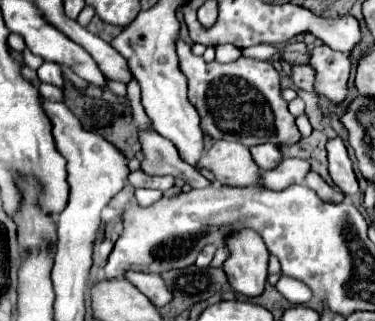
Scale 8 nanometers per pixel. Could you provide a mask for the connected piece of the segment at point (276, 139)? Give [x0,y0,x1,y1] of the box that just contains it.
[176,40,300,146]

